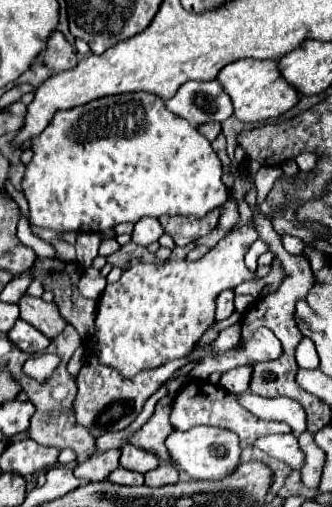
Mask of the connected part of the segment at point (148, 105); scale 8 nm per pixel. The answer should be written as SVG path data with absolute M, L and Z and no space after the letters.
M122 93L122 95L110 95L110 97L100 97L90 101L88 105L78 105L66 111L56 111L54 119L50 121L50 125L32 139L32 151L34 157L32 161L26 165L24 177L22 177L22 193L28 199L28 207L30 207L30 223L34 227L50 227L56 231L92 231L92 233L102 233L108 229L114 229L118 223L130 221L136 223L142 217L160 217L160 215L196 215L196 217L204 217L208 211L220 207L228 193L226 187L222 183L222 163L216 155L216 151L212 149L210 141L198 133L196 127L192 127L188 121L184 121L182 117L170 113L164 105L164 101L154 95L154 93Z

